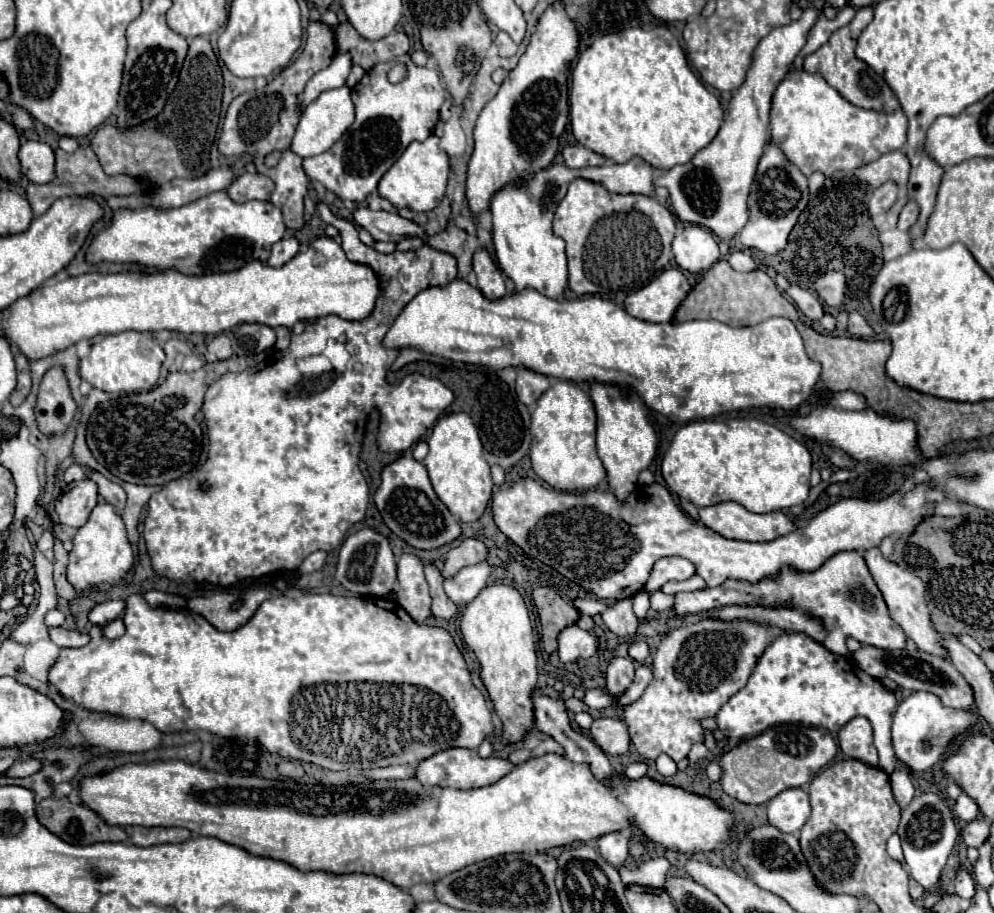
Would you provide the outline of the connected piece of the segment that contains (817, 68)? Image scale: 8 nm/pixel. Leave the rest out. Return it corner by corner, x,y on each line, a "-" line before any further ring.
872,6
858,8
854,20
848,26
838,28
822,48
818,48
814,54
810,54
810,56
804,58
804,70
810,72
810,74
820,74
832,88
836,88
840,92
842,98
846,98
854,106
876,110
876,112
894,112
894,110
900,108
900,102
894,96
894,92
890,90
890,86
886,84
886,80
880,74
876,74
870,66
866,66
866,62
858,60
856,54
854,54
854,48
856,48
860,32
872,20

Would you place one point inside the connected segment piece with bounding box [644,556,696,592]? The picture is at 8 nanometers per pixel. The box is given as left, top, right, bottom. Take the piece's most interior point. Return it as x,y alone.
675,568

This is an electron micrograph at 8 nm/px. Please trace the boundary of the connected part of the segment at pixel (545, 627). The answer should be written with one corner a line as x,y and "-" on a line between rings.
546,586
534,588
532,598
542,624
542,646
548,654
552,654
558,648
558,634
566,626
574,624
580,618
580,612
572,602
564,602
552,588

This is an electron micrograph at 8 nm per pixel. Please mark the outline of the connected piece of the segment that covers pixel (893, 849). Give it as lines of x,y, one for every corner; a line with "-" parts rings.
894,834
894,836
888,840
887,851
892,858
896,858
896,860
902,864
905,863
902,848
900,848
900,838
898,838
898,834

